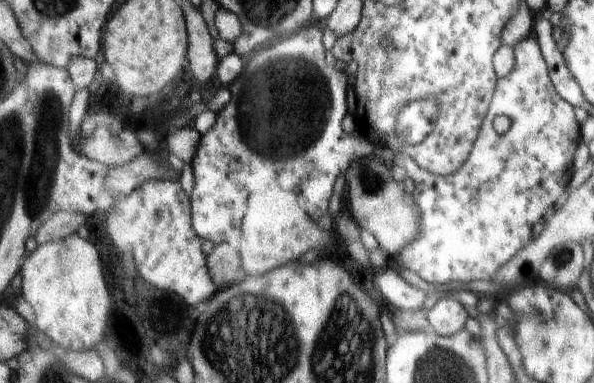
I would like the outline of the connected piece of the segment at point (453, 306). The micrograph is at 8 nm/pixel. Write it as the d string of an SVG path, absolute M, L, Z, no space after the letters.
M449 294L440 298L427 315L432 331L440 336L450 336L461 331L469 317L465 307Z

